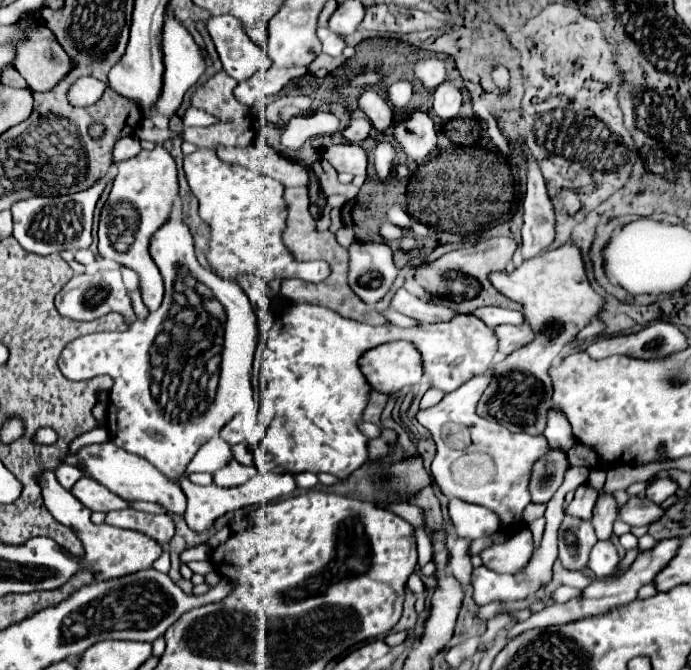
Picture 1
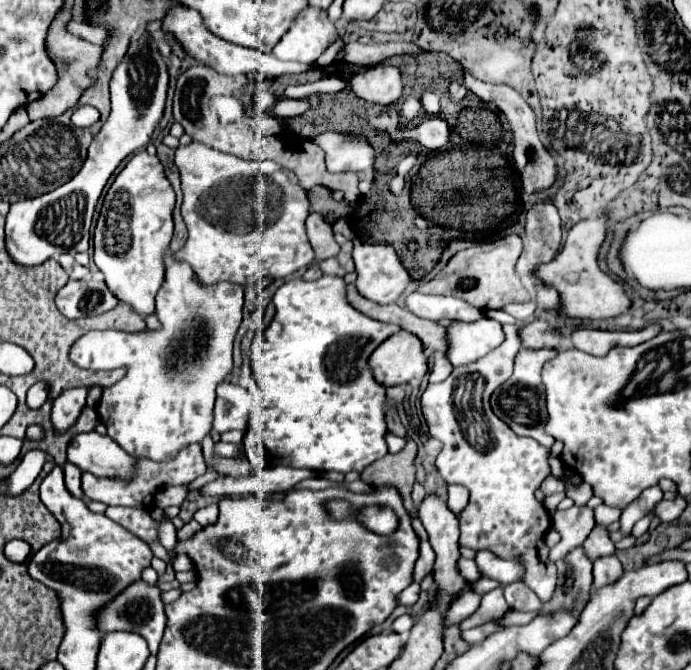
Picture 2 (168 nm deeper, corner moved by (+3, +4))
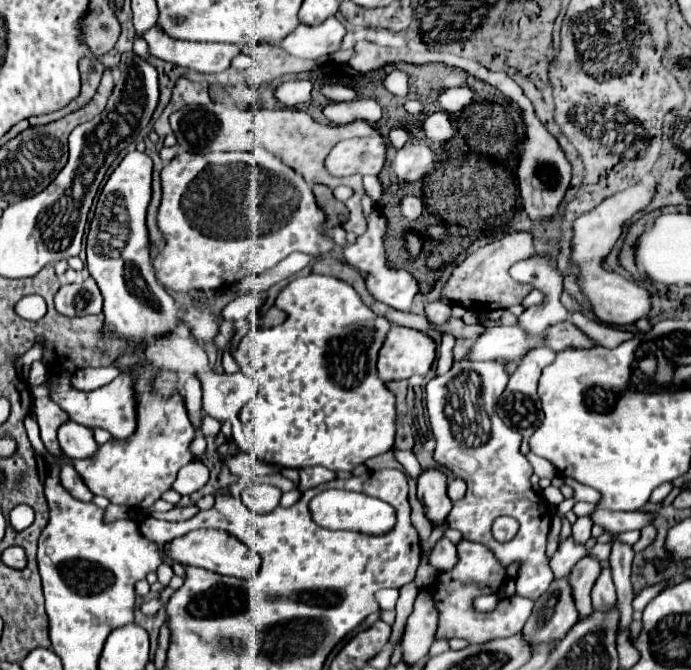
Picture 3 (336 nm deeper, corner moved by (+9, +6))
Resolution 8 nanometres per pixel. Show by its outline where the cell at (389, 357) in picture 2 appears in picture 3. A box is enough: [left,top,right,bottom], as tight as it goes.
[377,325,435,383]

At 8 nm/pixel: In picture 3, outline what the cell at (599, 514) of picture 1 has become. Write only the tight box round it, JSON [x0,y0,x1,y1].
[569,553,601,617]

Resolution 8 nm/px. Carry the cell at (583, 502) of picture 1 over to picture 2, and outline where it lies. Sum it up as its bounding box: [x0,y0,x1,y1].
[551,507,595,559]

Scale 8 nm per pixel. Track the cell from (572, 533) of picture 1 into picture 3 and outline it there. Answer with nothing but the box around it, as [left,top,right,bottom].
[523,579,579,647]

